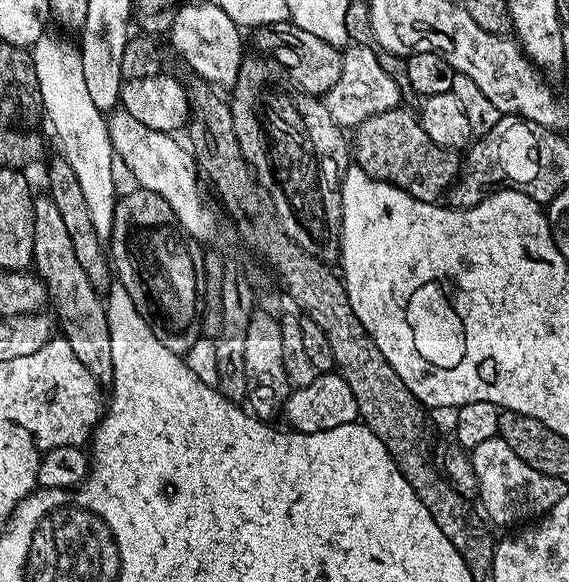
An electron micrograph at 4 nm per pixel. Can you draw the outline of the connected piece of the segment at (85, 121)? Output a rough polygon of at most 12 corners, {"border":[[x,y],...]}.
{"border":[[46,34],[31,53],[49,120],[91,226],[108,241],[119,199],[106,117],[80,47]]}

